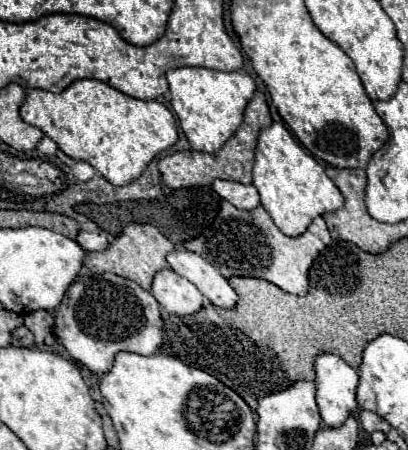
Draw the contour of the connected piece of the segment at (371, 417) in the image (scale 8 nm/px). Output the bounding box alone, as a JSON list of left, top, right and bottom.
[360,410,392,432]

